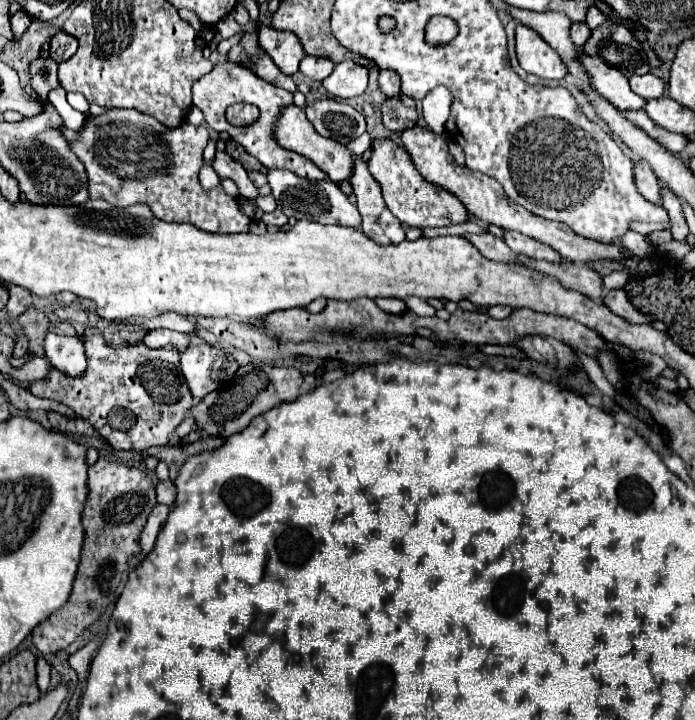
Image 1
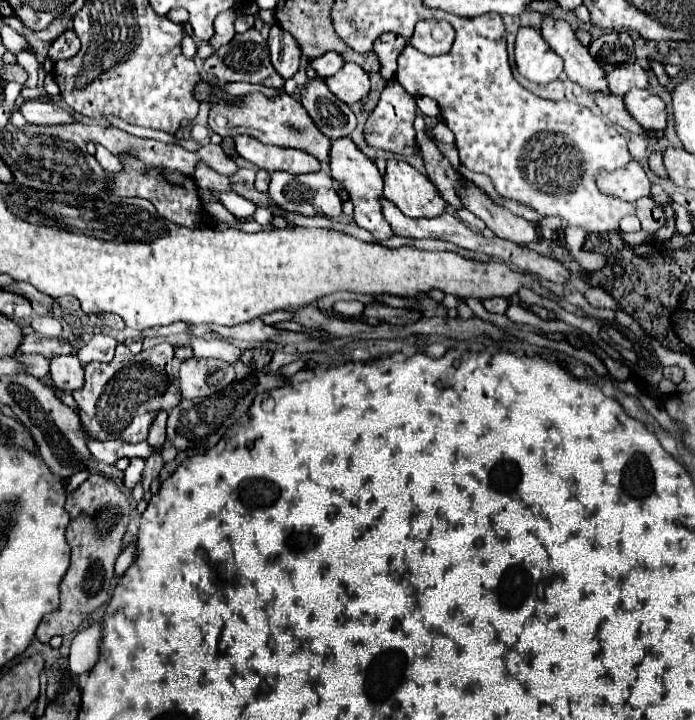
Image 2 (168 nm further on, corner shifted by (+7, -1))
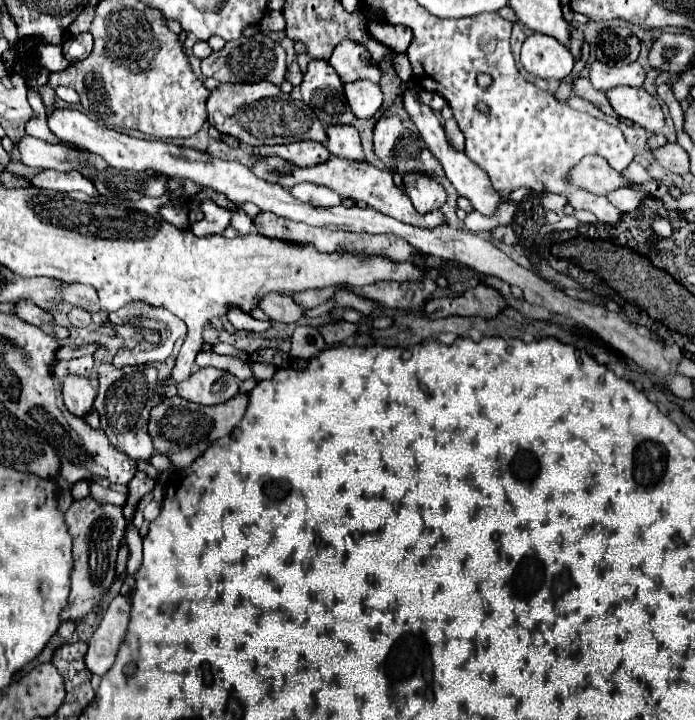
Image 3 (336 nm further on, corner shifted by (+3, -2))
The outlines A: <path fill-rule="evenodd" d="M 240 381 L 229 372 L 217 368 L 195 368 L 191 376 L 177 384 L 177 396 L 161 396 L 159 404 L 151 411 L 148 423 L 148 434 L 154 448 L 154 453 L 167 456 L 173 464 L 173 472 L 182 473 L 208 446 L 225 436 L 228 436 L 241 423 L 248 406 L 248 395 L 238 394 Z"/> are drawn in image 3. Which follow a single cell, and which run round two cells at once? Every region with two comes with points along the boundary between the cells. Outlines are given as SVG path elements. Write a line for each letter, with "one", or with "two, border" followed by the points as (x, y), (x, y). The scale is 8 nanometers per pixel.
A: two, border (237, 393), (226, 401), (214, 405), (197, 404), (177, 395)

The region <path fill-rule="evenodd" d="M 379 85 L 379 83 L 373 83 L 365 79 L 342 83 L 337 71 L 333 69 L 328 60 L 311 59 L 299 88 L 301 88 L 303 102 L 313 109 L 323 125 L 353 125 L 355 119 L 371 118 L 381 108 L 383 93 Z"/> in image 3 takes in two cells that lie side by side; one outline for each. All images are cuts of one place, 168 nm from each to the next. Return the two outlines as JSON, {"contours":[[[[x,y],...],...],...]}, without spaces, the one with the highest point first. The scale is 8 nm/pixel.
{"contours":[[[[311,59],[299,88],[301,88],[303,102],[313,109],[313,112],[315,112],[323,125],[353,125],[355,115],[353,115],[353,111],[351,111],[345,97],[344,83],[342,83],[337,71],[333,69],[333,66],[329,64],[328,60]]],[[[365,79],[344,83],[345,97],[355,119],[371,118],[381,108],[383,93],[379,85]]]]}

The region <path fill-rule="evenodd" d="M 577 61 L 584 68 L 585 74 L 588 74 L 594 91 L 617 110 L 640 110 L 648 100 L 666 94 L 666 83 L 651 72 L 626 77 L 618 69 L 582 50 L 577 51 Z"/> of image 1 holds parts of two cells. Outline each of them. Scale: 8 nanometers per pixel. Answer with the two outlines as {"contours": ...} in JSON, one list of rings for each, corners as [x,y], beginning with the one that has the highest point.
{"contours":[[[[582,50],[577,51],[577,61],[584,68],[585,74],[588,74],[594,91],[608,100],[617,110],[644,108],[647,101],[632,92],[628,77],[624,76],[618,69],[606,65],[603,61],[593,58]]],[[[651,72],[628,77],[628,82],[632,92],[646,101],[662,97],[666,94],[666,83]]]]}

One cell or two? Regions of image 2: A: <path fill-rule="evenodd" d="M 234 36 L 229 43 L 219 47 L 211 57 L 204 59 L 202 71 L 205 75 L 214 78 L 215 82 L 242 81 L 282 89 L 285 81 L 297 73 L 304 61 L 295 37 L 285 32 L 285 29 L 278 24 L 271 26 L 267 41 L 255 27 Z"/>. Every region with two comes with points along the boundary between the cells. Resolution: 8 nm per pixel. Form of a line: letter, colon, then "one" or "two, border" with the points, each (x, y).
A: two, border (267, 41), (269, 60), (285, 80)

